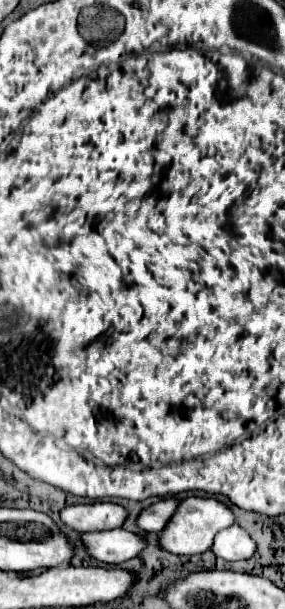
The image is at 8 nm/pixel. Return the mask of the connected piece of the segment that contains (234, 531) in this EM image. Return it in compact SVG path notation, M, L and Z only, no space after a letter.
M234 524L218 532L210 550L222 560L246 560L254 554L256 544L244 528Z

